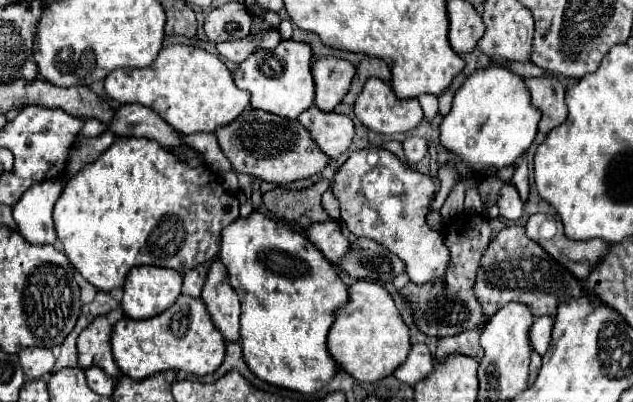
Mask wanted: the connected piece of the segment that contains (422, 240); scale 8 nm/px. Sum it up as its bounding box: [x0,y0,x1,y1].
[331,149,449,285]

